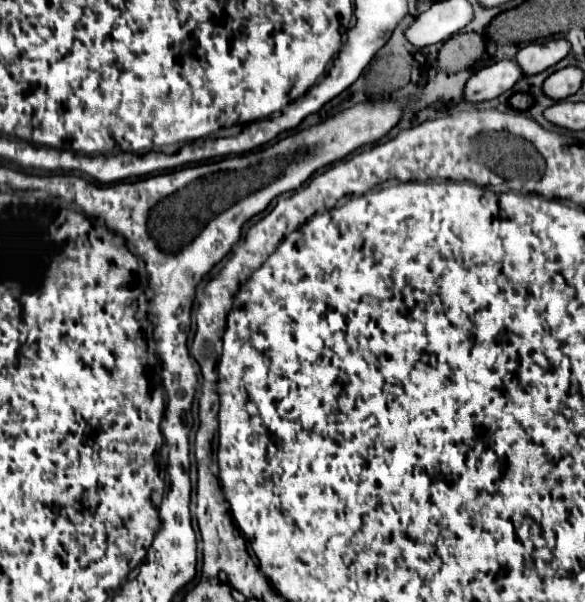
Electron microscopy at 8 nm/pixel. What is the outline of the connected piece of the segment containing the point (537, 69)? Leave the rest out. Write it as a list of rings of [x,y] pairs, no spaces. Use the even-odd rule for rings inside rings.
[[[551,39],[545,43],[531,43],[527,47],[521,47],[515,61],[521,67],[523,75],[535,75],[559,63],[567,53],[569,43],[565,39]]]

